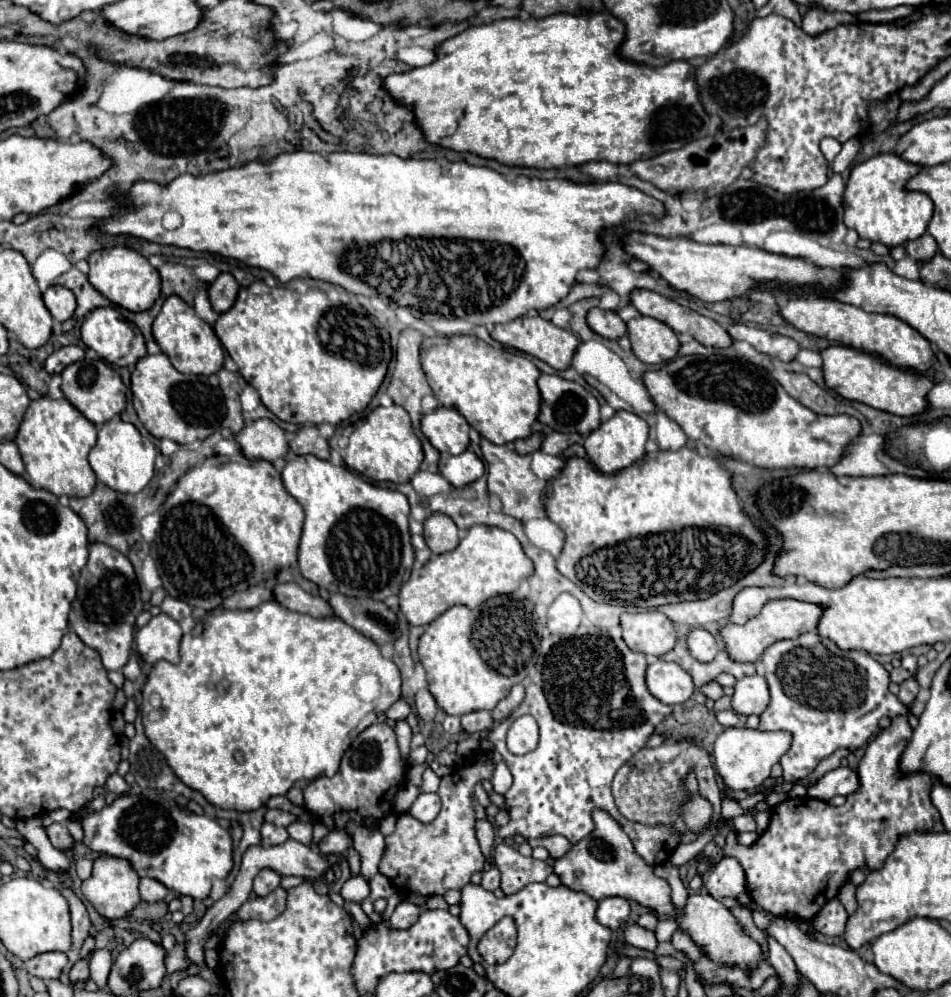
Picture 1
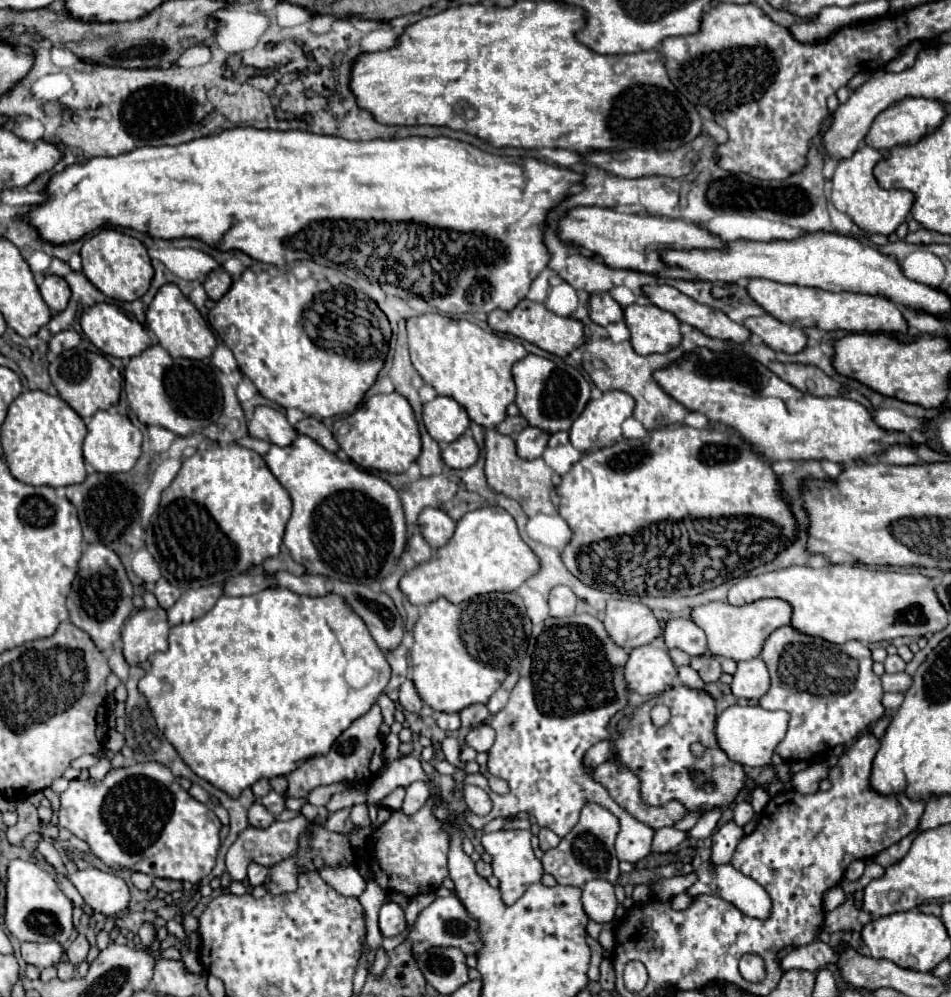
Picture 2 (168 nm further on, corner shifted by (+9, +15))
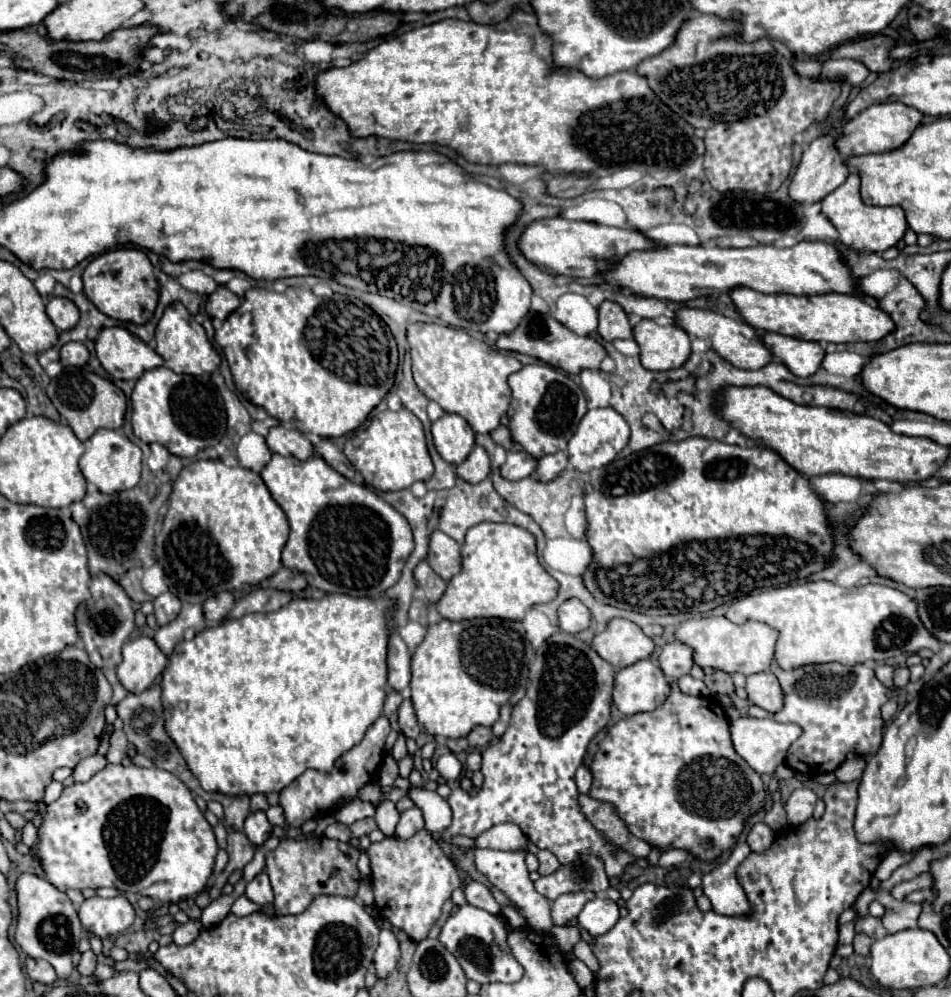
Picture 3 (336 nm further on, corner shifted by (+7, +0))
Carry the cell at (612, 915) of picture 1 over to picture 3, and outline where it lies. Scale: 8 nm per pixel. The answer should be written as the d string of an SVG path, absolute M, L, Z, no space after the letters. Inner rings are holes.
M593 898L585 904L585 908L577 916L579 926L587 930L593 938L609 932L619 920L619 908L609 898Z

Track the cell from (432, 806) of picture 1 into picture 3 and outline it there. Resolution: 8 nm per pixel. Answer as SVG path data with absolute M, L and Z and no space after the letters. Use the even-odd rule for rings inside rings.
M413 806L413 808L409 808L409 810L405 810L401 814L395 836L405 840L405 838L411 838L413 834L417 834L421 828L423 828L423 814L421 814L421 810L417 806Z

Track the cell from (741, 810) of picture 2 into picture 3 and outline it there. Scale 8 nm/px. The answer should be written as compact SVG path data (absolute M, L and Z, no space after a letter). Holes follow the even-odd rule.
M757 822L751 826L749 834L747 834L747 844L753 852L763 852L771 846L771 842L775 840L775 832L765 824L765 822Z

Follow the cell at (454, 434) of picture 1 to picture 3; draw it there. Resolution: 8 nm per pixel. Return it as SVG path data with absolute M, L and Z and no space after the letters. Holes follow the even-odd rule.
M443 414L431 426L433 444L449 464L461 464L475 446L473 428L459 414Z

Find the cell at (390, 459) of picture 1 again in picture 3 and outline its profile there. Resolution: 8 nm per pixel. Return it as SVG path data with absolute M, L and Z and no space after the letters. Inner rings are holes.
M405 408L397 412L385 410L373 416L369 426L360 428L348 438L343 452L363 476L365 484L381 492L409 488L413 482L429 480L433 474L433 462L427 452L423 426L419 418Z

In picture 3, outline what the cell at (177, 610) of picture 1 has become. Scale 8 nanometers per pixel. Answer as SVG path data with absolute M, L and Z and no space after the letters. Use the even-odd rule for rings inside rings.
M165 592L161 596L157 596L153 600L155 604L155 618L157 618L157 624L159 626L165 626L169 624L171 620L175 620L175 616L181 612L181 602L177 596L173 596L171 592Z

